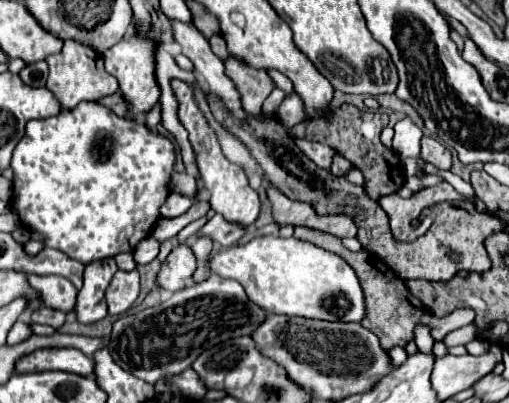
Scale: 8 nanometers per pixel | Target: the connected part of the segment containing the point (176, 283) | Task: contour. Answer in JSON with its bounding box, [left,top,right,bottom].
[158,243,196,291]

